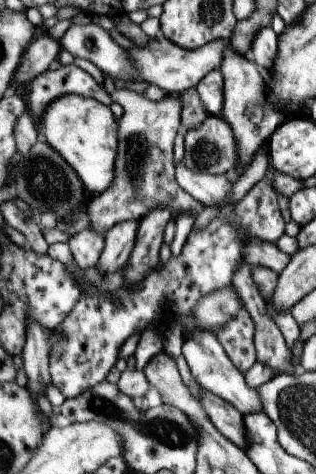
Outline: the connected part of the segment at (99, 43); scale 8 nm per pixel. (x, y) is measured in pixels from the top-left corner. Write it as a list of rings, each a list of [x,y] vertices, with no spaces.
[[[71,25],[58,43],[73,57],[91,61],[100,72],[105,72],[111,79],[119,78],[133,81],[130,59],[126,50],[114,43],[106,31],[99,25]]]

